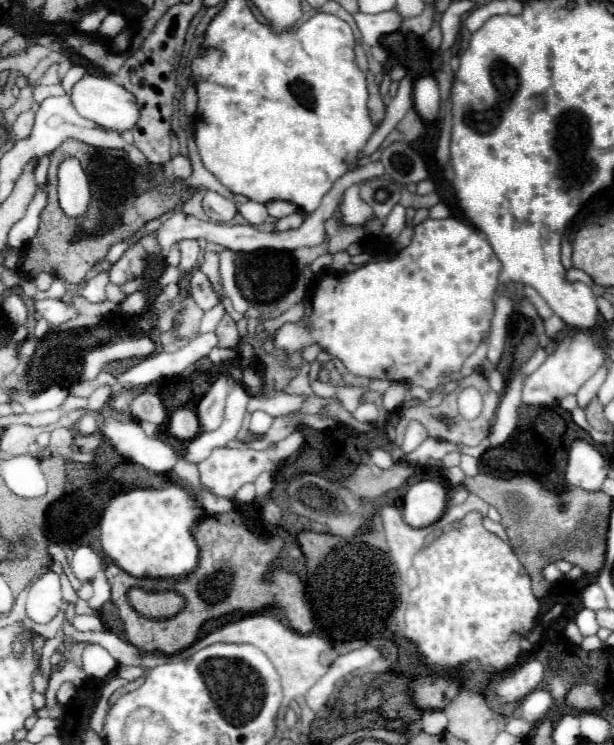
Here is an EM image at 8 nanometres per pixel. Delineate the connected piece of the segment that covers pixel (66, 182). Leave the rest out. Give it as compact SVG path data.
M66 158L58 170L58 196L62 210L76 218L82 216L90 202L90 186L86 172L76 158Z

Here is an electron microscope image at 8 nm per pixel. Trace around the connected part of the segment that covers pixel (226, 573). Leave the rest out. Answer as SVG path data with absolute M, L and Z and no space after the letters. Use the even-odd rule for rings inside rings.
M232 510L226 514L216 514L216 516L206 516L198 522L196 526L196 542L200 546L200 562L198 568L182 578L182 580L150 580L150 578L134 578L130 574L126 574L122 568L118 568L116 564L108 564L106 566L106 578L112 586L114 592L114 604L118 606L120 612L120 620L124 622L124 632L130 644L134 644L136 648L144 650L144 652L154 652L160 650L164 654L174 654L180 652L184 648L188 648L194 640L196 640L196 632L200 630L200 626L214 618L214 612L210 612L210 608L220 602L222 598L226 598L230 584L232 584L232 568L230 564L234 564L234 560L244 560L250 550L254 548L254 544L258 540L266 540L262 538L256 530L252 530L246 522L246 518ZM130 588L144 588L144 590L174 590L178 594L182 594L186 598L186 608L182 612L178 612L174 618L168 620L150 620L140 616L126 598L126 592Z

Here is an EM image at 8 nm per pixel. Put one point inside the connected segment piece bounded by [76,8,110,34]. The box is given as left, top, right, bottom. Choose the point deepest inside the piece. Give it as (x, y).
(91, 22)

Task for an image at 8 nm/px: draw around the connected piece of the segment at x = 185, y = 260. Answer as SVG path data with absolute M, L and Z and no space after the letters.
M182 240L180 242L180 250L182 250L182 262L180 262L180 272L190 272L196 266L196 258L198 258L198 242L196 240Z

